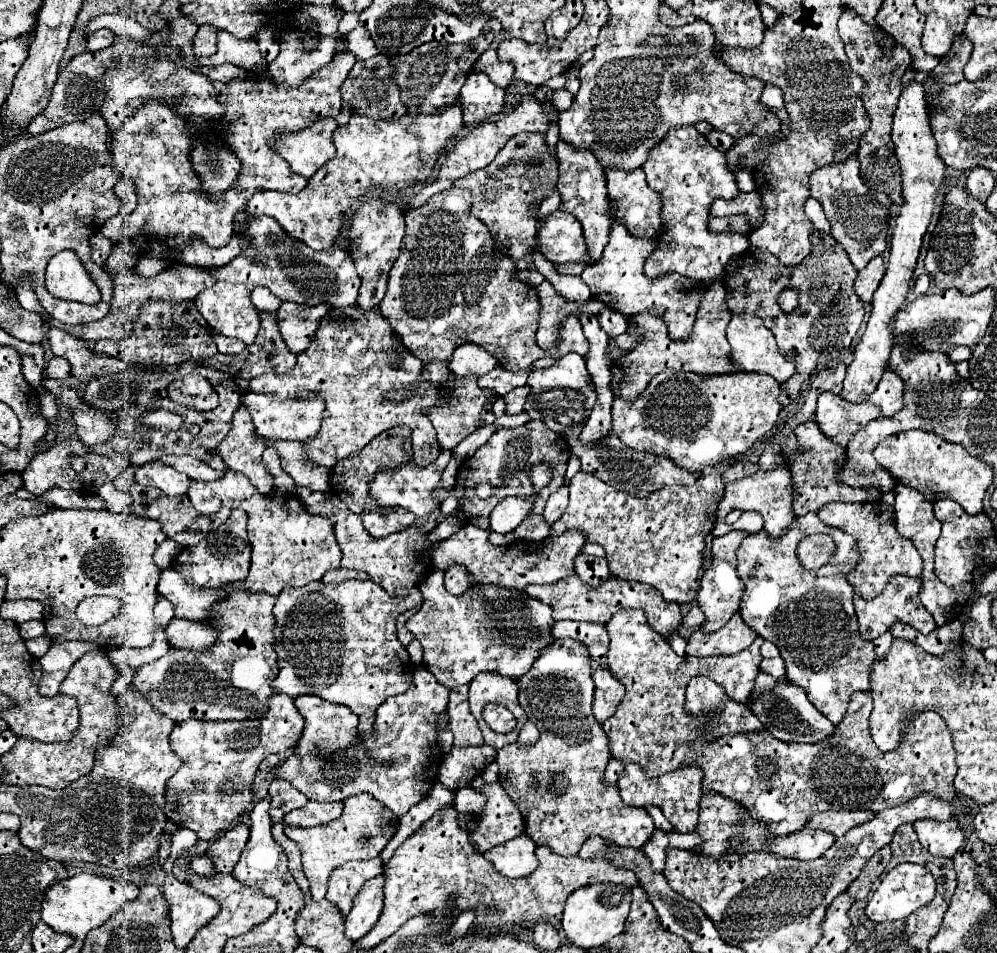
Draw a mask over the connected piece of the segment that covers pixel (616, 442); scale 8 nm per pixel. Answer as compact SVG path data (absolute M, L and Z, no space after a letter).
M613 432L607 434L605 438L599 438L593 444L583 444L579 438L569 438L567 444L571 448L571 454L575 454L581 460L581 470L595 474L599 480L611 484L615 490L621 490L633 496L645 498L665 484L693 484L695 480L695 476L689 470L679 468L677 464L673 464L673 460L665 456L657 456L651 452L639 452L639 450L633 450L621 444L619 436Z

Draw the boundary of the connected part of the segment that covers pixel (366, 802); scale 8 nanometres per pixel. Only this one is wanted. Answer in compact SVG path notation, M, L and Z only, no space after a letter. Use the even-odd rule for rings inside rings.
M357 794L353 798L347 798L343 804L345 804L345 808L343 808L341 818L337 818L329 824L321 824L321 826L313 826L313 828L297 828L297 826L285 824L287 838L297 842L301 848L303 872L309 880L313 900L321 900L325 896L327 878L335 868L339 868L341 864L345 864L349 860L365 860L365 858L379 856L399 826L399 818L393 816L393 812L389 808L385 808L385 804L373 800L369 794ZM363 836L367 836L369 842L365 846L357 846L357 842Z

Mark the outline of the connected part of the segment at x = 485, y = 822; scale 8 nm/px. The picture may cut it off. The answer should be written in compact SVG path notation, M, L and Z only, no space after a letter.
M499 782L483 784L481 794L487 798L481 814L473 818L475 828L469 832L471 842L477 852L487 852L489 848L503 844L519 834L523 834L523 818L517 806L511 802L507 792Z

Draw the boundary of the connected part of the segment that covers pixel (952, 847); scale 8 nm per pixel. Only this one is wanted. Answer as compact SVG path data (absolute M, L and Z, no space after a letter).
M917 820L913 824L919 842L925 850L929 850L933 856L945 856L953 858L955 852L963 844L963 830L955 820L949 822L937 822L937 820Z

